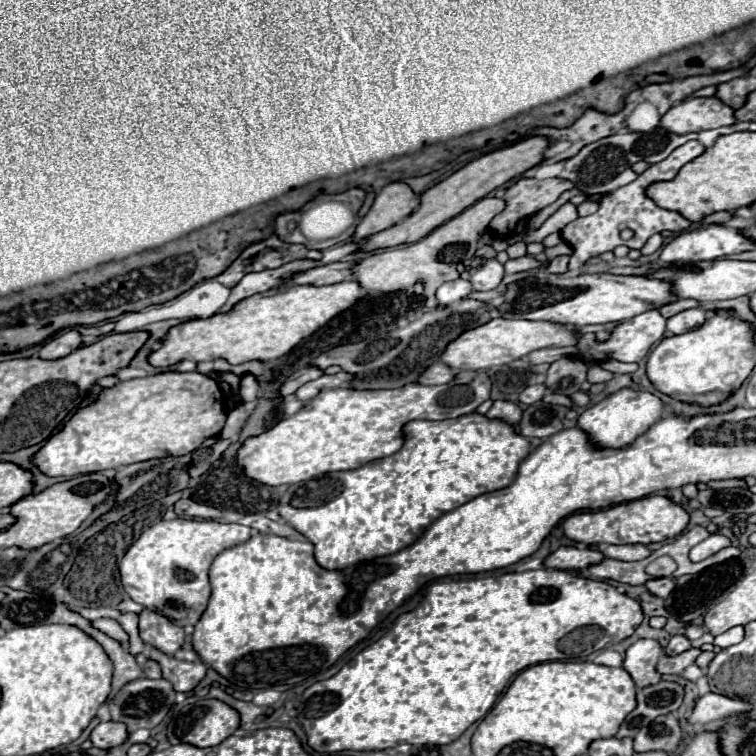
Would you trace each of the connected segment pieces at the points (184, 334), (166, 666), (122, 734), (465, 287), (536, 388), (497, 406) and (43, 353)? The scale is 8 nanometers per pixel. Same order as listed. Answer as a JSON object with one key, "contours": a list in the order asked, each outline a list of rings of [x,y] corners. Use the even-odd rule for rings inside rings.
{"contours":[[[[354,279],[322,287],[284,285],[278,289],[270,289],[266,293],[258,293],[240,301],[228,313],[216,313],[208,319],[192,319],[172,327],[164,345],[154,351],[148,361],[150,365],[162,369],[184,359],[192,359],[196,363],[212,361],[218,357],[226,359],[228,363],[274,361],[294,349],[302,339],[316,333],[328,321],[354,307],[362,297],[362,285],[358,285],[358,281]]],[[[148,649],[150,657],[160,663],[162,667],[162,677],[172,683],[174,691],[178,693],[188,693],[198,687],[198,683],[206,675],[206,665],[204,663],[188,663],[188,661],[178,661],[170,655],[164,655],[158,649]]],[[[106,721],[106,723],[98,723],[90,735],[90,741],[94,743],[94,747],[100,749],[110,749],[110,747],[118,747],[128,739],[128,729],[126,725],[118,723],[118,721]]],[[[456,279],[456,281],[444,283],[444,285],[436,291],[436,299],[438,299],[438,305],[440,305],[440,307],[450,307],[450,305],[462,301],[464,297],[468,297],[470,293],[472,293],[470,281]]],[[[532,385],[532,387],[526,387],[526,389],[520,393],[518,399],[520,399],[520,403],[524,403],[524,405],[532,405],[532,403],[542,400],[544,393],[546,393],[546,387],[544,387],[544,385]]],[[[494,401],[492,409],[488,411],[488,419],[500,419],[500,421],[506,421],[508,425],[516,427],[518,421],[520,421],[520,407],[516,403],[510,403],[510,401]]],[[[68,329],[62,335],[46,341],[40,349],[40,357],[42,359],[60,359],[70,355],[74,349],[78,349],[82,345],[82,335],[76,329]]]]}

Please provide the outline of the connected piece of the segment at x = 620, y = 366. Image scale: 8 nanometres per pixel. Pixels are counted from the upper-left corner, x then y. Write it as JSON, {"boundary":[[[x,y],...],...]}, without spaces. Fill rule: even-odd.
{"boundary":[[[604,361],[600,365],[610,373],[634,373],[638,369],[636,363],[622,363],[622,361]]]}

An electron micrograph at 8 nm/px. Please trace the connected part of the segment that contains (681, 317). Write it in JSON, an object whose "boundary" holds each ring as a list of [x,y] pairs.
{"boundary":[[[704,309],[682,311],[682,313],[678,313],[678,315],[668,319],[668,331],[672,335],[688,333],[690,329],[698,329],[698,325],[702,325],[702,321],[706,321],[708,317],[708,313]]]}

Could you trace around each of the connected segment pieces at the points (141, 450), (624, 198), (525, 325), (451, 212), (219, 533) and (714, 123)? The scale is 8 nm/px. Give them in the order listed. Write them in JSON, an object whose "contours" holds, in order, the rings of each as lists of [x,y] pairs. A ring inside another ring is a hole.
{"contours":[[[[164,371],[148,375],[144,379],[122,381],[110,389],[104,389],[96,403],[80,409],[58,433],[54,433],[44,447],[34,455],[38,469],[50,477],[76,477],[96,471],[106,471],[120,465],[130,465],[138,461],[180,457],[198,449],[206,439],[218,437],[226,423],[224,393],[216,381],[202,373],[174,373]]],[[[688,141],[684,143],[682,147],[674,149],[664,161],[652,165],[650,169],[646,169],[642,175],[638,175],[636,181],[620,187],[618,191],[612,191],[608,193],[602,201],[600,201],[600,207],[594,215],[588,215],[588,217],[578,217],[576,221],[568,223],[560,235],[562,235],[562,241],[566,241],[570,247],[572,247],[572,257],[570,257],[570,265],[568,269],[570,271],[576,271],[578,267],[582,267],[590,257],[596,257],[600,253],[606,253],[606,251],[614,251],[618,245],[626,245],[630,249],[642,249],[646,245],[646,241],[654,235],[654,233],[662,233],[662,231],[674,231],[674,233],[682,233],[682,231],[688,231],[690,229],[690,221],[686,217],[682,217],[678,211],[668,211],[668,209],[662,209],[658,207],[648,195],[646,195],[646,189],[652,185],[652,183],[658,183],[658,181],[672,181],[678,171],[690,163],[692,159],[700,157],[702,153],[706,151],[704,145],[700,145],[698,141]],[[624,229],[632,229],[634,231],[634,237],[630,241],[624,241],[620,237],[620,233]]],[[[498,317],[486,325],[462,333],[456,341],[448,345],[448,349],[442,355],[442,361],[458,371],[478,371],[478,369],[486,371],[490,367],[498,367],[522,359],[536,349],[572,347],[578,341],[580,335],[568,325],[550,325],[550,321],[518,321],[518,319]]],[[[530,137],[524,139],[516,145],[492,151],[488,155],[482,155],[480,159],[464,165],[460,171],[452,173],[448,179],[440,181],[438,185],[434,185],[432,189],[428,189],[422,197],[420,197],[420,207],[408,215],[404,221],[400,221],[398,225],[384,229],[382,233],[370,235],[364,243],[360,243],[360,251],[376,251],[376,249],[384,249],[384,247],[398,247],[398,245],[408,245],[408,243],[416,243],[422,237],[426,237],[428,233],[432,233],[436,227],[440,227],[442,223],[450,221],[452,217],[456,217],[458,213],[462,213],[466,207],[474,205],[478,199],[486,197],[490,191],[498,189],[500,185],[508,183],[510,179],[522,175],[524,171],[528,171],[530,167],[538,165],[542,161],[542,153],[548,147],[548,139],[544,137]]],[[[204,519],[158,521],[146,529],[120,561],[124,591],[142,607],[156,609],[178,625],[196,625],[210,597],[208,569],[218,553],[246,543],[252,529],[236,523],[216,523]]],[[[694,97],[694,99],[680,101],[678,105],[670,107],[660,121],[664,129],[678,135],[690,131],[728,127],[734,123],[736,123],[734,109],[724,105],[716,97]]]]}

